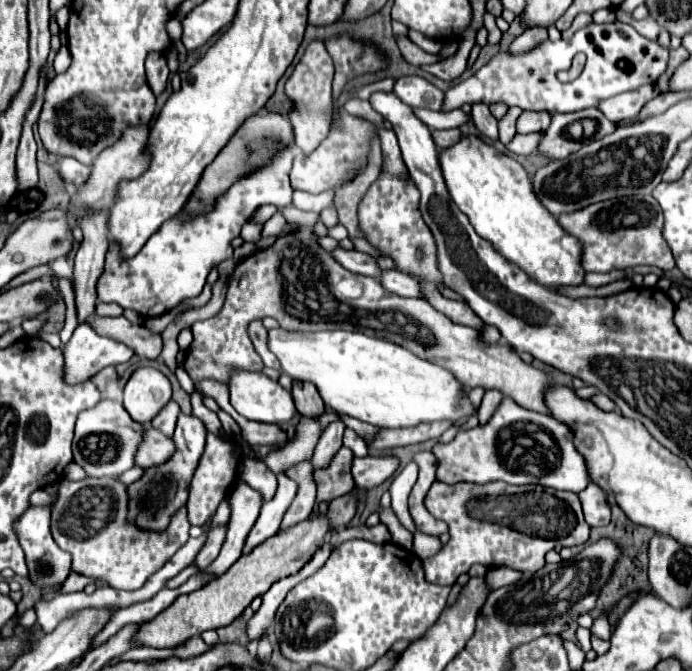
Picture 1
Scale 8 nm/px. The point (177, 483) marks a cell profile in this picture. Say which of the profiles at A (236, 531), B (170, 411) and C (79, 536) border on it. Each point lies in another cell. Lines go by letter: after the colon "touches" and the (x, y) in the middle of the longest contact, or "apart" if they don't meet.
A: apart
B: touches (175, 424)
C: touches (138, 524)

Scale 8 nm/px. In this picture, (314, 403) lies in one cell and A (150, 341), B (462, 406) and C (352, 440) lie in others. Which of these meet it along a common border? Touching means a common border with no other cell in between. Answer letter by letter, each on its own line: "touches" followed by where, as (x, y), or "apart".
A: apart
B: touches (315, 388)
C: apart

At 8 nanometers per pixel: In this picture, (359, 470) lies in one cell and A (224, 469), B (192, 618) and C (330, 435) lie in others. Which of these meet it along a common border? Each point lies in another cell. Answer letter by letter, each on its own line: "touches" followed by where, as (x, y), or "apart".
A: apart
B: touches (362, 487)
C: apart

